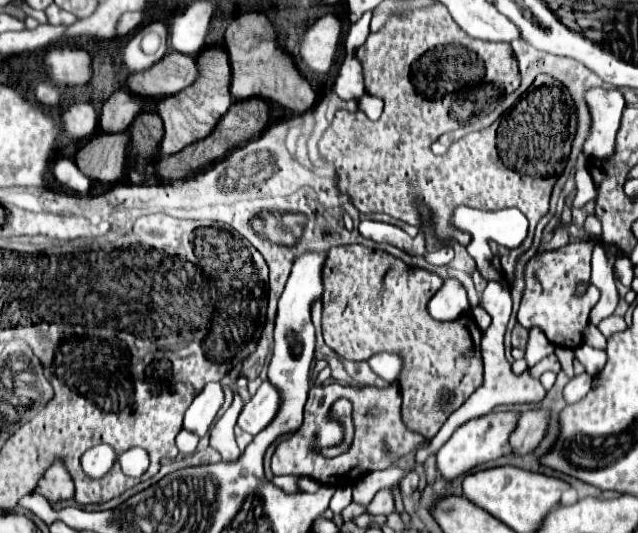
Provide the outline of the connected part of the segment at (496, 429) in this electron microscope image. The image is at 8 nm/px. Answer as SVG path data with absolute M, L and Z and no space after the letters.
M490 411L488 415L470 419L468 423L460 425L452 437L442 445L442 449L436 453L436 461L438 461L438 469L442 473L444 479L454 479L456 475L462 475L482 463L488 461L496 461L500 457L510 457L512 455L512 447L508 447L508 437L512 435L512 431L516 429L520 413L516 411Z

